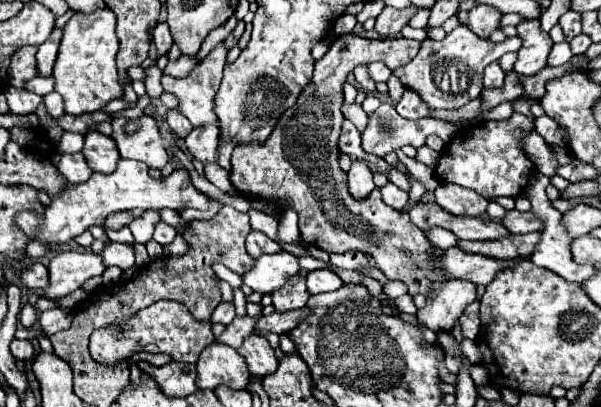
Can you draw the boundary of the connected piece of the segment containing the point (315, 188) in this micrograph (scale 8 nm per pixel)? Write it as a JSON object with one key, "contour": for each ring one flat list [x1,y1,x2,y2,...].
{"contour":[[344,34,332,40,330,50,316,60,316,70,312,76,312,82,300,92,300,98,292,108,288,108,278,124,274,126,272,134,268,136,268,142,256,142,256,146,236,146,232,150,232,170,230,170,230,182,236,188,240,196,246,200,250,198,264,198,264,202,272,202,272,206,280,208,280,202,290,200,290,208,298,212,300,216,300,234,306,244,318,246,328,252,364,252,364,254,376,254,378,268,384,272,386,278,390,280,402,280,408,288,410,294,422,294,426,296,430,292,432,282,446,280,442,274,434,268,438,264,430,258,432,246,426,240,424,232,414,226,412,232,412,222,408,220,408,214,400,214,398,210,386,206,380,198,380,192,374,190,368,198,364,200,354,200,348,194,348,182,346,182,346,172,338,166,338,136,340,136,340,126,342,126,342,102,344,102,344,84,348,74,360,66,368,64,374,60,384,62,390,70,396,70,408,60,412,60,420,50,418,40,408,40,408,38,386,38,386,40,368,40,356,34]]}

